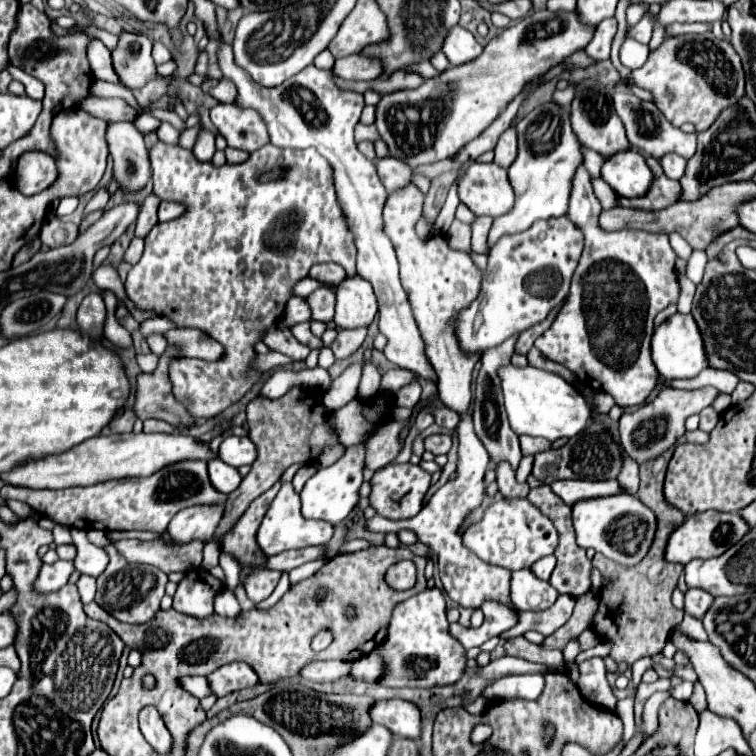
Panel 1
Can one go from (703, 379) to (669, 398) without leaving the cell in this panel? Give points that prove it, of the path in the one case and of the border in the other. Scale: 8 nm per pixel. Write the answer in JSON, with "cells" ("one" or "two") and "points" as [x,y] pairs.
{"cells":"two","points":[[665,388],[694,390],[701,389],[707,386],[714,386],[716,387],[716,389],[718,389],[718,391],[721,392]]}

